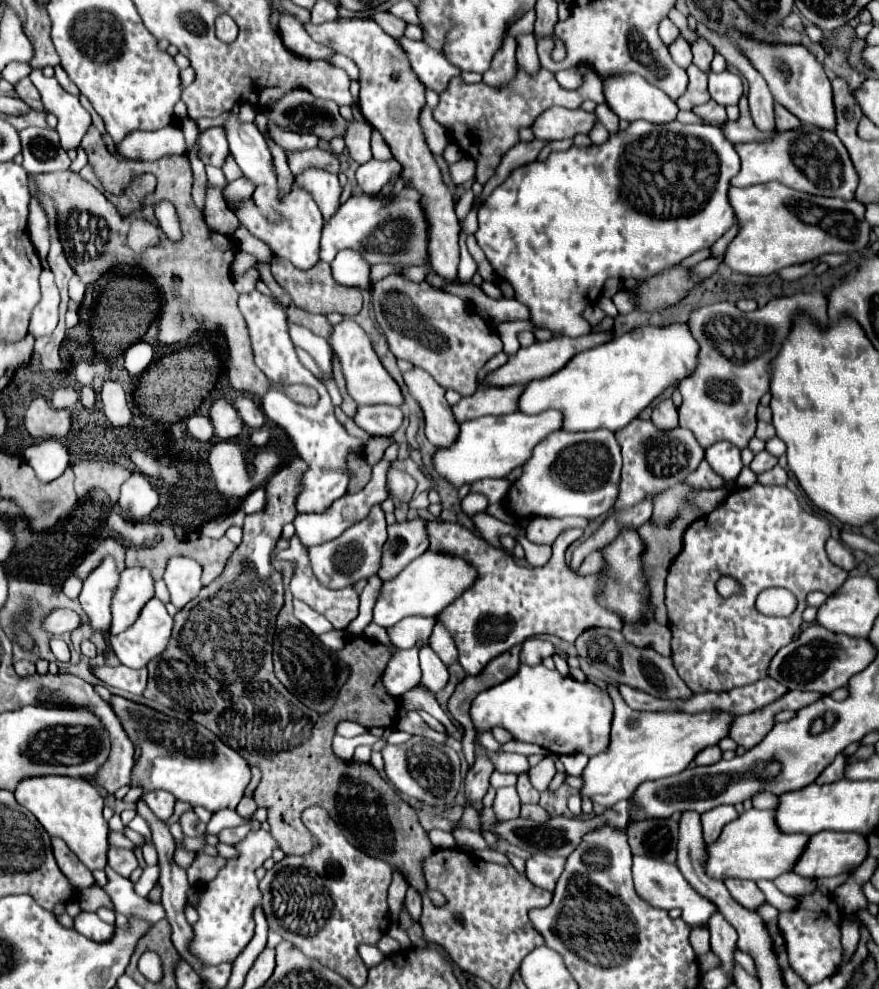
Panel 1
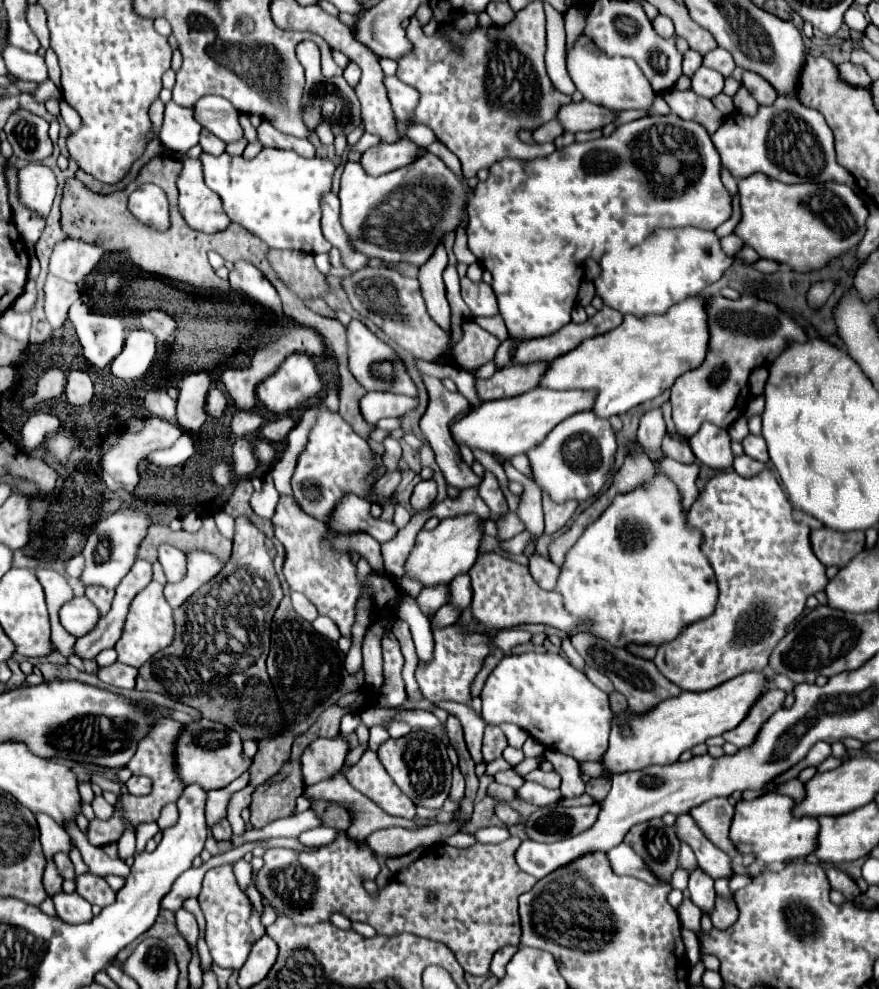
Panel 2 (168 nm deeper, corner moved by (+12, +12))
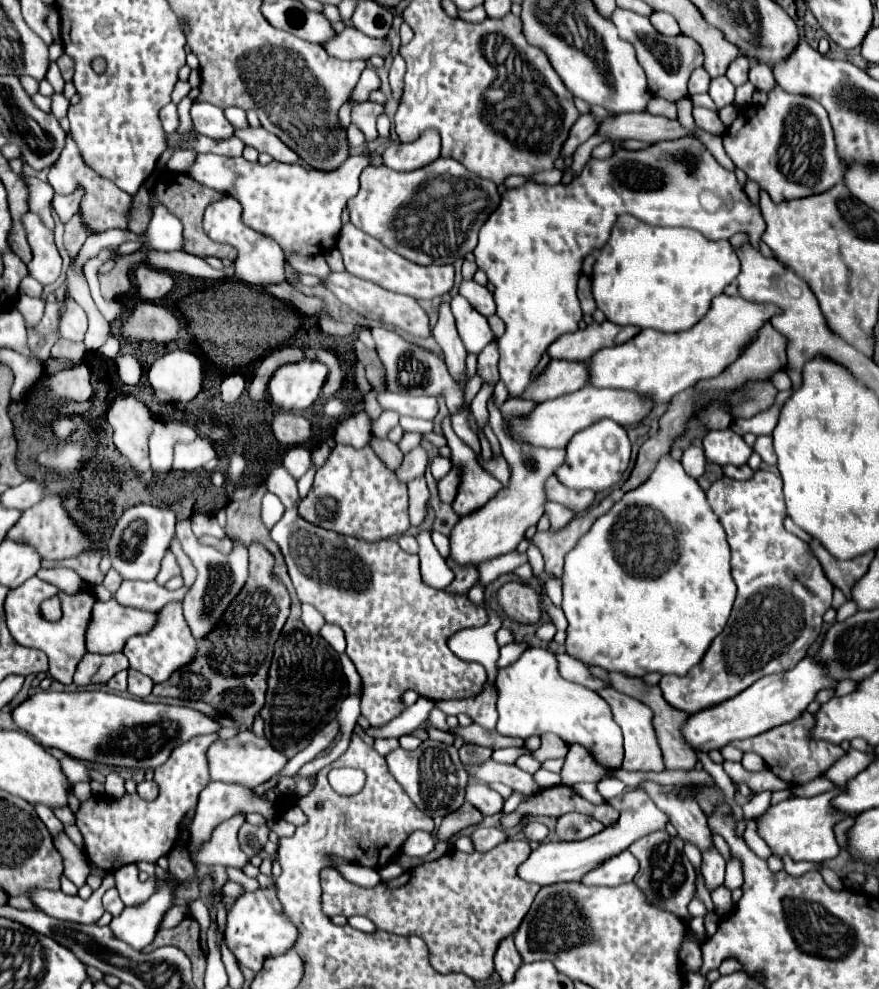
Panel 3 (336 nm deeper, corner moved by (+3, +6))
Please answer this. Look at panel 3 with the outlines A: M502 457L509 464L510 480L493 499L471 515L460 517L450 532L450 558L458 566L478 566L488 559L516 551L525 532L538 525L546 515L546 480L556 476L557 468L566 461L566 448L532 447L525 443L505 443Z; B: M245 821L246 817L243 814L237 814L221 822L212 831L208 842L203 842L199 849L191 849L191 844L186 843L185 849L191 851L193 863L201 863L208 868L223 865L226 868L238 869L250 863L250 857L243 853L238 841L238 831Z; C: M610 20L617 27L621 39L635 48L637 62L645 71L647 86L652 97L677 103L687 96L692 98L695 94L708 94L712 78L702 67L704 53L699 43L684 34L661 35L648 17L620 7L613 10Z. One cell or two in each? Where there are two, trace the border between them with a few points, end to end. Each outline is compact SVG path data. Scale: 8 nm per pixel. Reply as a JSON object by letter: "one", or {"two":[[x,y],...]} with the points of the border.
{"A":"one","B":"one","C":{"two":[[701,67],[698,66],[689,75],[687,81],[688,95]]}}

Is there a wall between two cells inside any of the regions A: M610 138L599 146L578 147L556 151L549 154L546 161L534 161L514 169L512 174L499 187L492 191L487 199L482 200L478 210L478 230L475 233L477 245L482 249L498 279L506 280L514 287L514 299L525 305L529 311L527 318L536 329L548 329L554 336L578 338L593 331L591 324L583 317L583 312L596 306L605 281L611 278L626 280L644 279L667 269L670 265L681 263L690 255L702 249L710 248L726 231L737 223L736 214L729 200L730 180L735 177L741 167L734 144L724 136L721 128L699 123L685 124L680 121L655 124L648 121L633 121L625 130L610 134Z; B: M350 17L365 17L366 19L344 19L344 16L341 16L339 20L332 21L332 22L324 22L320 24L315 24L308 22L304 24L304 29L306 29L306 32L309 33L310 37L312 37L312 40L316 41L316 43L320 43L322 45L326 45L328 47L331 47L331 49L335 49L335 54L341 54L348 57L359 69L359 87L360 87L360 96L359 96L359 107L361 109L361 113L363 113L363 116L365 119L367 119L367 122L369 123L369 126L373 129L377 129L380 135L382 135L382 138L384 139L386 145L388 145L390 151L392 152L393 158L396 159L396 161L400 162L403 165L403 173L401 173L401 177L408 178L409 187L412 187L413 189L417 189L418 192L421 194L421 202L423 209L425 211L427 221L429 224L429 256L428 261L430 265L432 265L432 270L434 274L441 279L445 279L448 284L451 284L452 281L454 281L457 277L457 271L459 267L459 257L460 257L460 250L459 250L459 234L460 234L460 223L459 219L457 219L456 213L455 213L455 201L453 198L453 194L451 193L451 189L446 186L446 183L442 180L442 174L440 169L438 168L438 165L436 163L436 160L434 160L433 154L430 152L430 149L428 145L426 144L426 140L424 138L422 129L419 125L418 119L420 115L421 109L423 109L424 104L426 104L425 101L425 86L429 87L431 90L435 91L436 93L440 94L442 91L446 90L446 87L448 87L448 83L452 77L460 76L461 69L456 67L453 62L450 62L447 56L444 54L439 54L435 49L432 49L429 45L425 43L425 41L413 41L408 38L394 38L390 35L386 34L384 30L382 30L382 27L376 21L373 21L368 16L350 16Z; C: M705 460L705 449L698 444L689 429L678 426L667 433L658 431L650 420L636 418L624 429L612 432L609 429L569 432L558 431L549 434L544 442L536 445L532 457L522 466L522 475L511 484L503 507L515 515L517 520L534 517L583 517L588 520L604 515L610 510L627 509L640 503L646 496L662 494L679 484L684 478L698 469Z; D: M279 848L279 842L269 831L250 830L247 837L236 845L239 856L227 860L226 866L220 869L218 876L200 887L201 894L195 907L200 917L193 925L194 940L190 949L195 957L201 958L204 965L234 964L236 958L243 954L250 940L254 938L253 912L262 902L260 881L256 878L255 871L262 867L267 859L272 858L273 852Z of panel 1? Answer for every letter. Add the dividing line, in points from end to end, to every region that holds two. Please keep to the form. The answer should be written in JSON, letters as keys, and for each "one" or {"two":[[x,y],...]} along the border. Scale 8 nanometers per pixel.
{"A":"one","B":{"two":[[397,39],[397,44],[407,58],[412,72],[425,85]]},"C":{"two":[[615,432],[614,436],[620,447],[622,465],[618,494],[613,508]]},"D":"one"}

